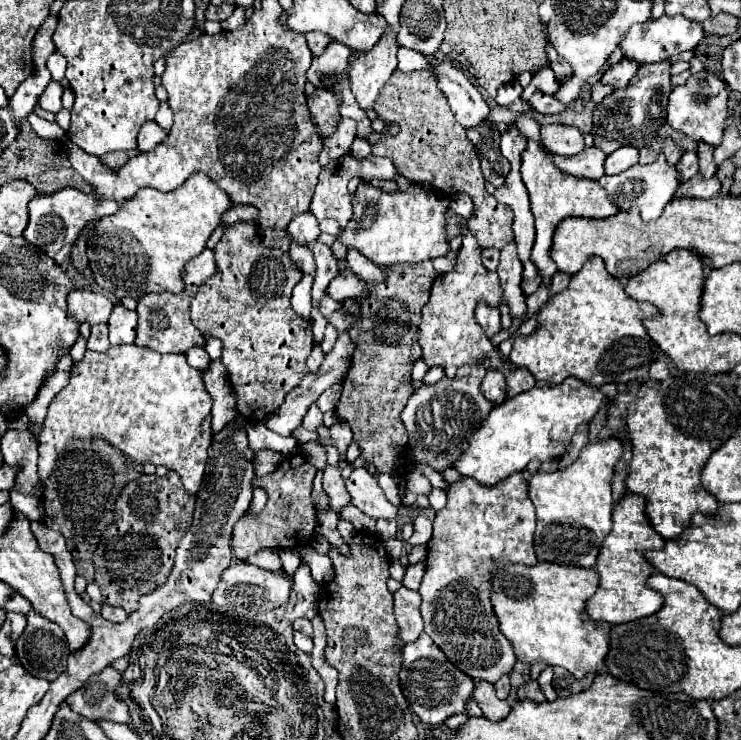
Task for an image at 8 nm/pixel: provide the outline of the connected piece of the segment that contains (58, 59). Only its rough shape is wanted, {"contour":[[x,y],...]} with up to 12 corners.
{"contour":[[53,52],[47,58],[47,68],[53,80],[65,76],[67,60],[63,54]]}

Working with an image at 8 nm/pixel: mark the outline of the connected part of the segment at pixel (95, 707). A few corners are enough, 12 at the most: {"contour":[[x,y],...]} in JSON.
{"contour":[[107,666],[67,696],[89,720],[127,722],[127,704],[115,696],[121,672]]}

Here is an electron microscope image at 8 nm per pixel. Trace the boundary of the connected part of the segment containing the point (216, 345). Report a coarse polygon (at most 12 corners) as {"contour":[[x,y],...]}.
{"contour":[[211,336],[205,338],[205,350],[211,360],[221,358],[221,342]]}

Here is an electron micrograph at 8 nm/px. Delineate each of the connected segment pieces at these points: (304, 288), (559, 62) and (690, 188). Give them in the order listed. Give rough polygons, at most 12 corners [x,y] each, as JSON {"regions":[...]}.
{"regions":[[[305,274],[291,294],[293,310],[305,320],[311,312],[313,278]],[[547,44],[551,68],[559,80],[573,73],[570,64]],[[701,174],[679,184],[675,196],[713,198],[721,182]]]}

